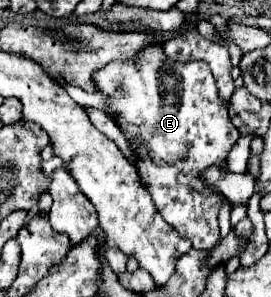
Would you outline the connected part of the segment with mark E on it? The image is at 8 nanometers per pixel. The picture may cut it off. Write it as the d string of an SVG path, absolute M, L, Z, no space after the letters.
M151 44L141 50L135 60L117 60L93 74L93 84L99 92L113 98L107 106L107 116L121 128L127 138L129 148L133 150L137 162L139 180L145 190L149 190L157 214L161 214L179 236L193 242L195 250L211 250L219 242L219 224L217 214L221 208L221 190L203 180L203 172L209 166L227 168L227 154L233 144L239 140L237 128L229 120L227 102L219 96L215 78L205 62L175 62L169 60L161 44Z

